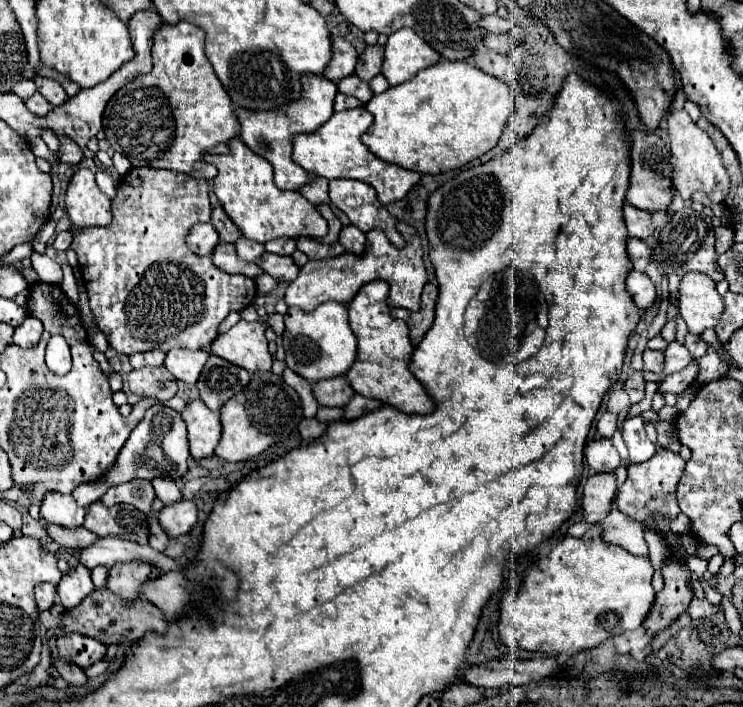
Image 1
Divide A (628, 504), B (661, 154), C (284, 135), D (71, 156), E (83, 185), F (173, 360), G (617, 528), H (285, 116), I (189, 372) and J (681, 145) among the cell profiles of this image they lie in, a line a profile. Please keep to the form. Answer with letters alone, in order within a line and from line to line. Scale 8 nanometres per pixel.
A
B
C H
D
E
F I
G
J

